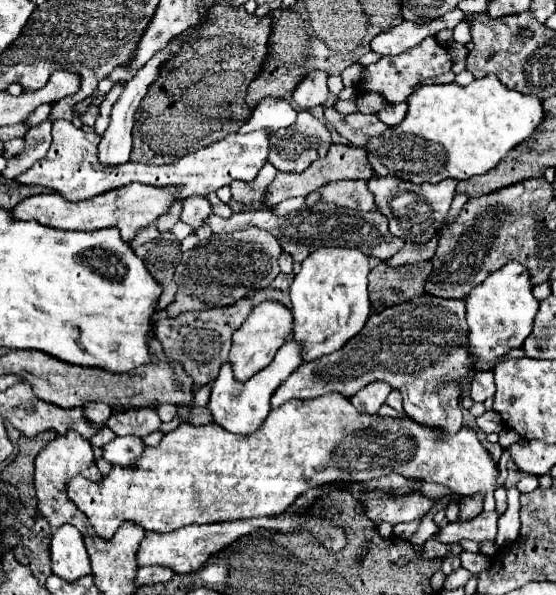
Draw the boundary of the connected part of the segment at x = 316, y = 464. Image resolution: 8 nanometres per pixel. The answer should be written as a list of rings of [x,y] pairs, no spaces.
[[[327,394],[313,400],[289,400],[285,406],[271,410],[261,428],[249,436],[227,432],[219,424],[193,426],[183,422],[173,432],[165,434],[159,446],[145,448],[135,472],[129,468],[113,466],[109,476],[105,476],[101,482],[89,482],[83,476],[75,476],[67,484],[67,494],[91,520],[95,532],[109,540],[127,520],[141,524],[145,530],[171,532],[187,524],[213,524],[255,516],[277,516],[283,514],[299,494],[315,486],[339,480],[377,480],[393,472],[407,480],[443,484],[459,496],[485,492],[485,510],[495,509],[497,464],[487,454],[473,428],[461,426],[457,434],[449,434],[447,430],[433,430],[413,422],[405,414],[391,410],[387,404],[383,404],[377,414],[361,414],[349,402],[349,398],[341,394]]]

